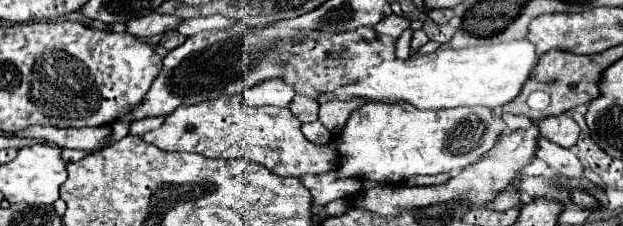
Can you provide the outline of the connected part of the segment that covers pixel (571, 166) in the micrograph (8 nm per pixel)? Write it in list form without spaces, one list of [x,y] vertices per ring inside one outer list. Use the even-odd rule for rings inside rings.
[[[546,138],[538,140],[536,156],[544,160],[552,170],[556,170],[556,174],[562,178],[580,178],[584,174],[584,166],[574,150],[564,150]]]

